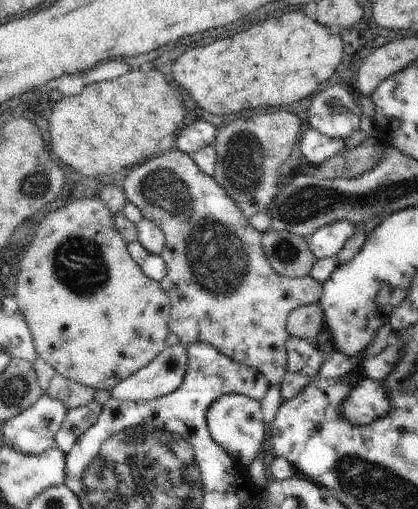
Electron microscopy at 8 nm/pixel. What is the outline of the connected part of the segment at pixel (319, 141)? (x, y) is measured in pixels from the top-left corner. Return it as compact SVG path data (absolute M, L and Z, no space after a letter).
M309 128L301 138L301 156L311 164L325 164L331 156L345 150L345 140L329 138L313 128Z

